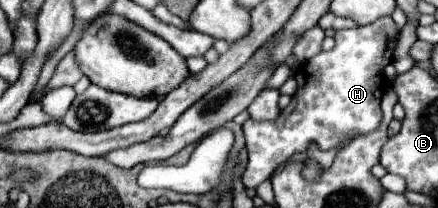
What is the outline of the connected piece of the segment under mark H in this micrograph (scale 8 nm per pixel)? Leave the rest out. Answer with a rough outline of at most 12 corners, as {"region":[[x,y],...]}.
{"region":[[392,16],[336,30],[274,122],[244,122],[256,188],[312,142],[382,120]]}

